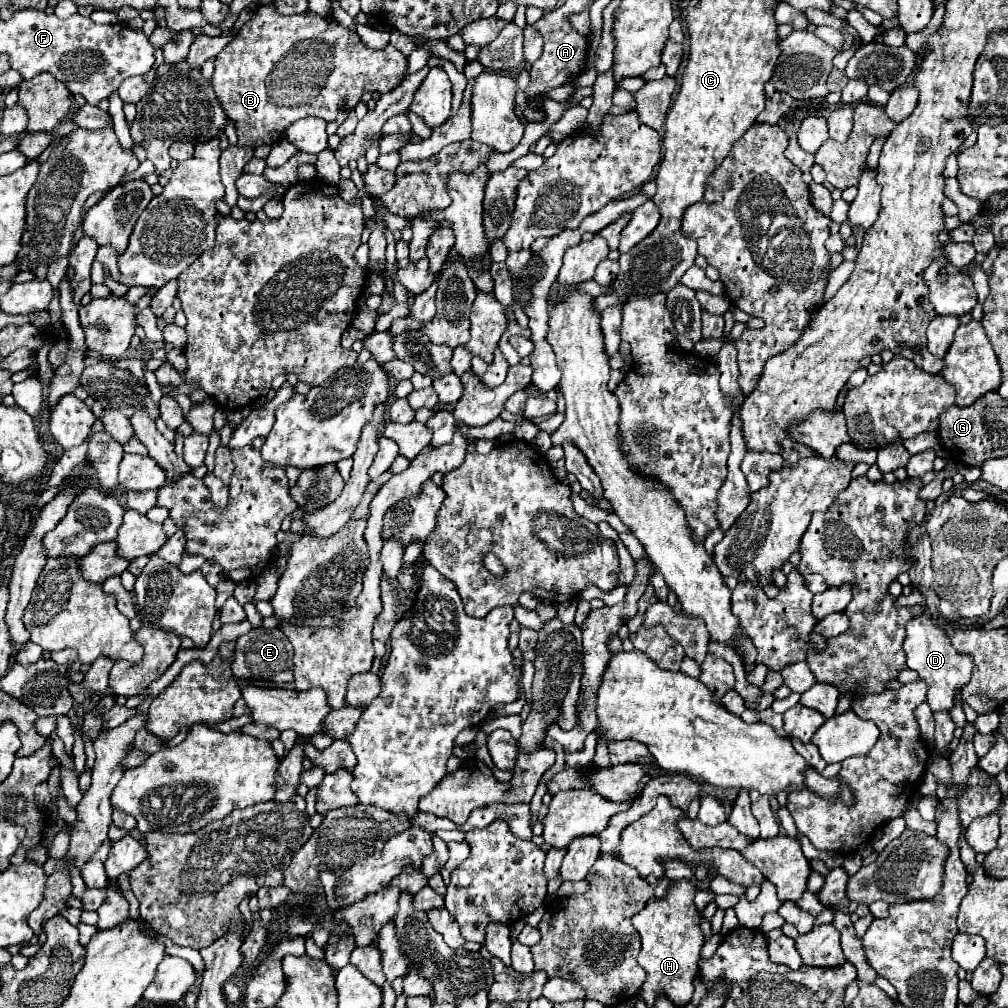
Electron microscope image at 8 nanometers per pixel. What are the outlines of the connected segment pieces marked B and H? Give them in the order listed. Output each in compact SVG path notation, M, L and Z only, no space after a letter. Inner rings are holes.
M260 5L254 17L240 27L236 39L216 57L212 85L228 119L236 125L238 145L260 147L278 143L284 131L306 115L332 123L336 121L338 105L342 101L346 101L350 111L360 101L364 91L388 93L396 89L406 77L406 65L408 59L394 45L388 43L382 49L372 49L364 45L354 31L338 25L334 17L320 17L312 11L302 15L280 15L274 5Z
M688 879L672 881L664 897L652 897L646 907L632 917L634 929L640 933L642 949L638 955L638 965L646 971L646 981L642 985L642 997L648 1007L654 1005L656 995L664 993L674 1001L676 1007L688 1003L694 993L692 979L698 971L700 951L706 943L704 933L700 931L700 911L694 905L696 885Z

